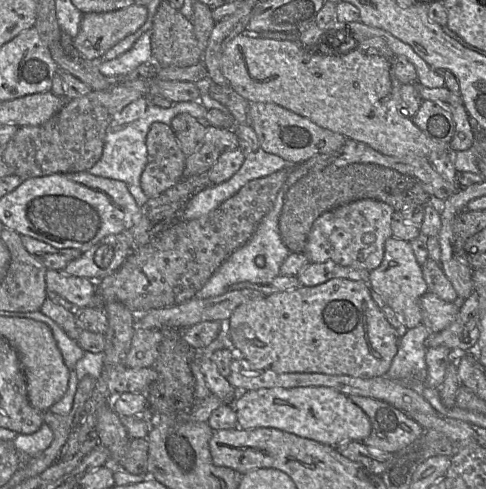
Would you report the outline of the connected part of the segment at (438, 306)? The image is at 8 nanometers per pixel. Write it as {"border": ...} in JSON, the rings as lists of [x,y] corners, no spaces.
{"border":[[[431,292],[425,293],[419,300],[422,312],[422,324],[435,334],[451,325],[459,313],[459,303],[441,300]]]}

